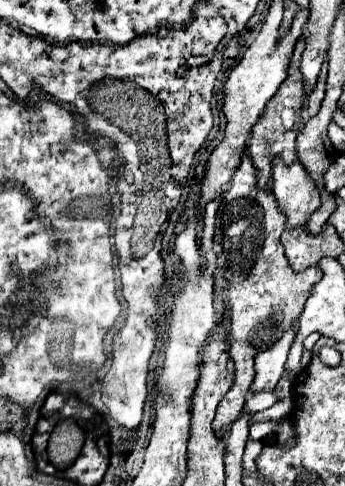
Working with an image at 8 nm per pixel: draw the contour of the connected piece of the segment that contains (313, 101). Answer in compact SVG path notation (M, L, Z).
M322 67L322 71L320 71L320 75L318 75L316 89L314 89L314 91L310 93L310 97L308 97L308 113L310 113L310 117L316 115L318 109L320 109L320 103L322 103L322 99L324 99L324 85L326 85L326 67Z

